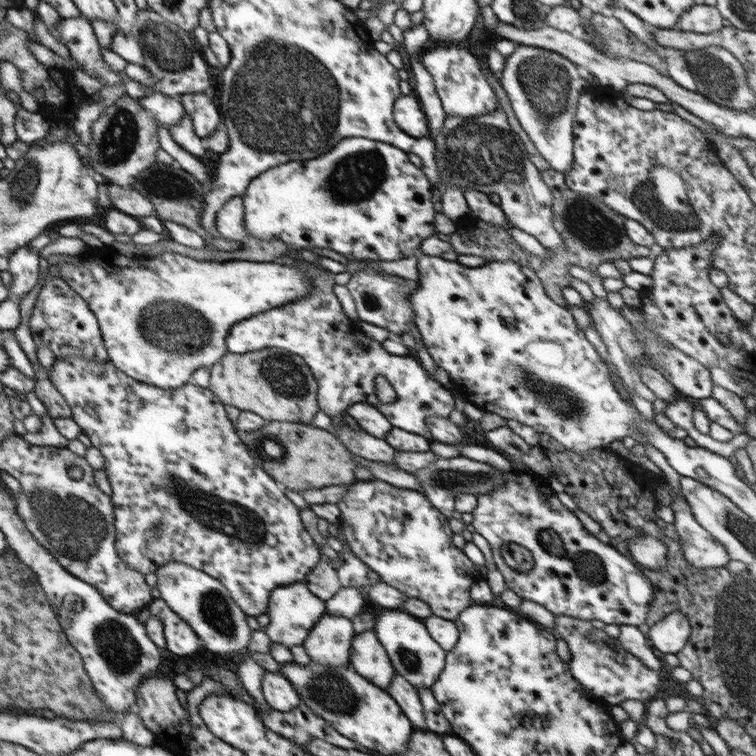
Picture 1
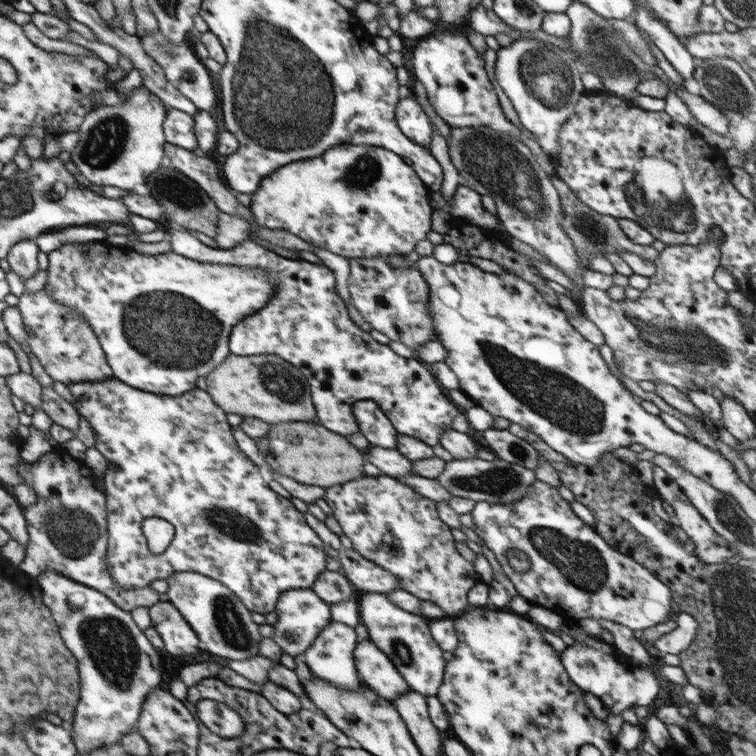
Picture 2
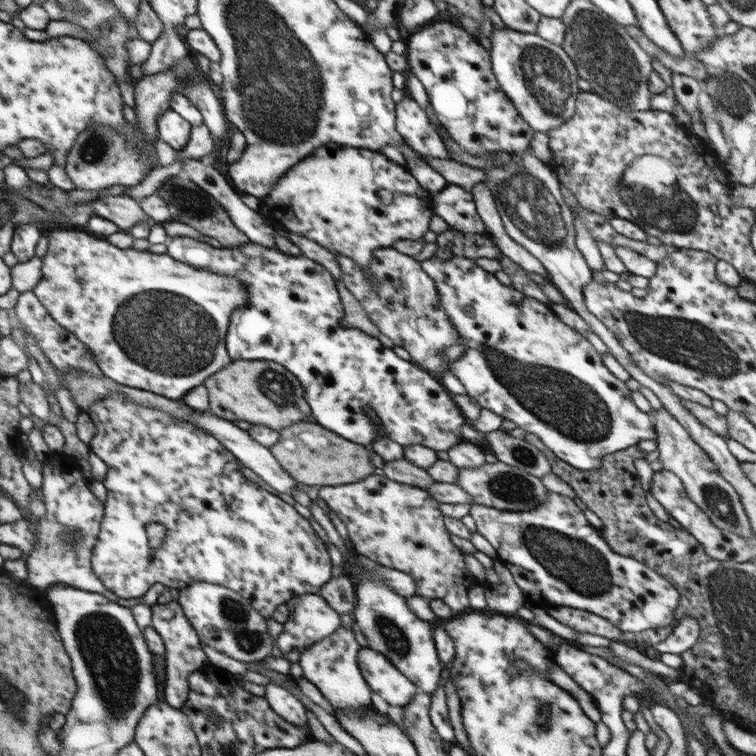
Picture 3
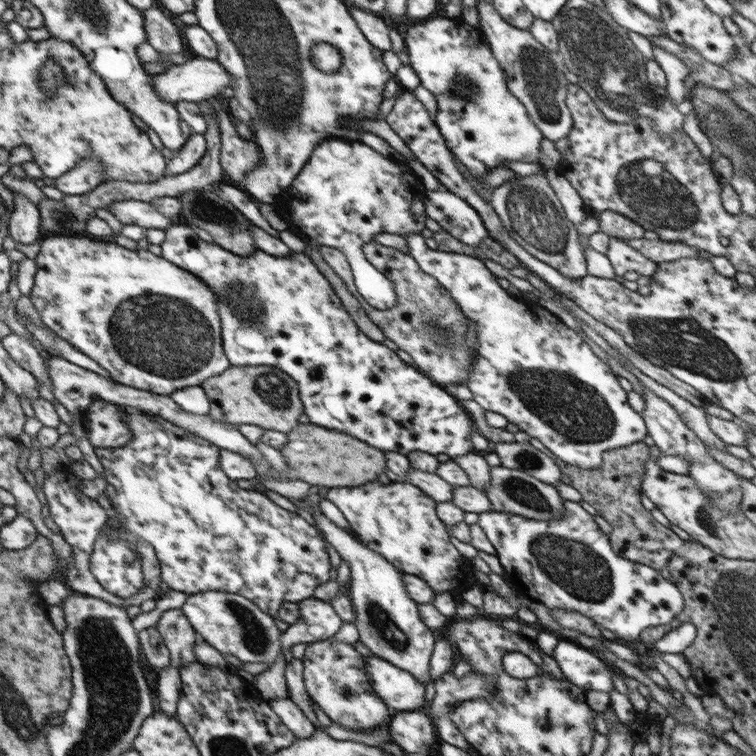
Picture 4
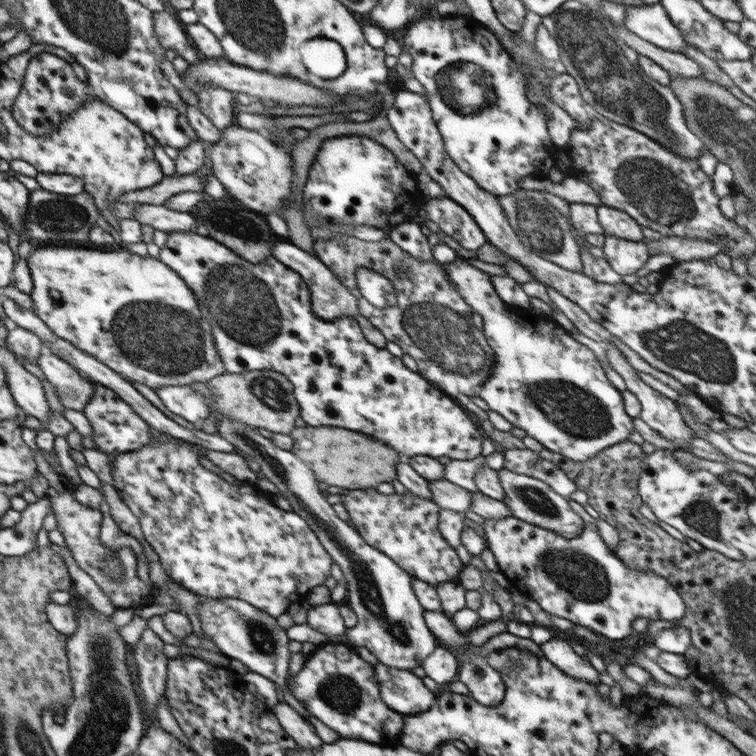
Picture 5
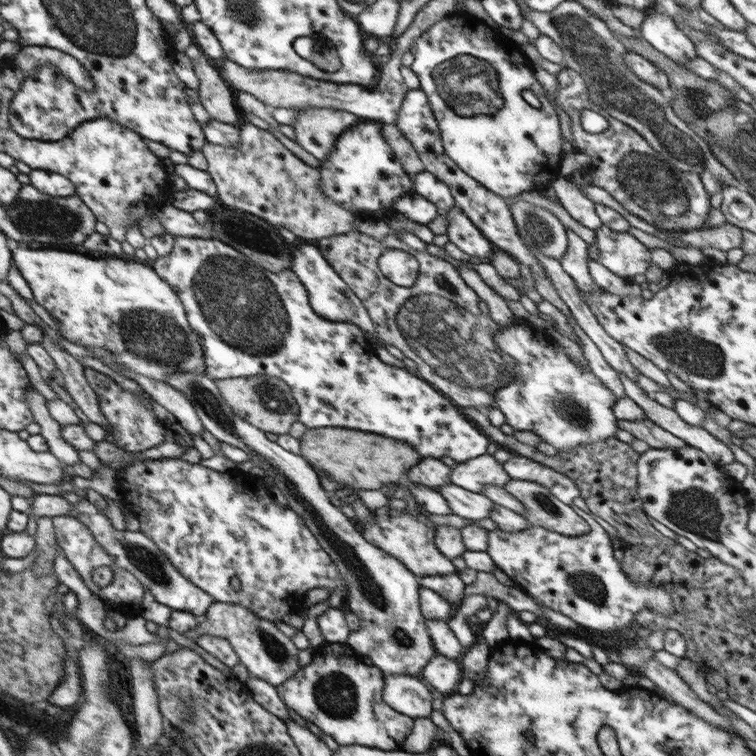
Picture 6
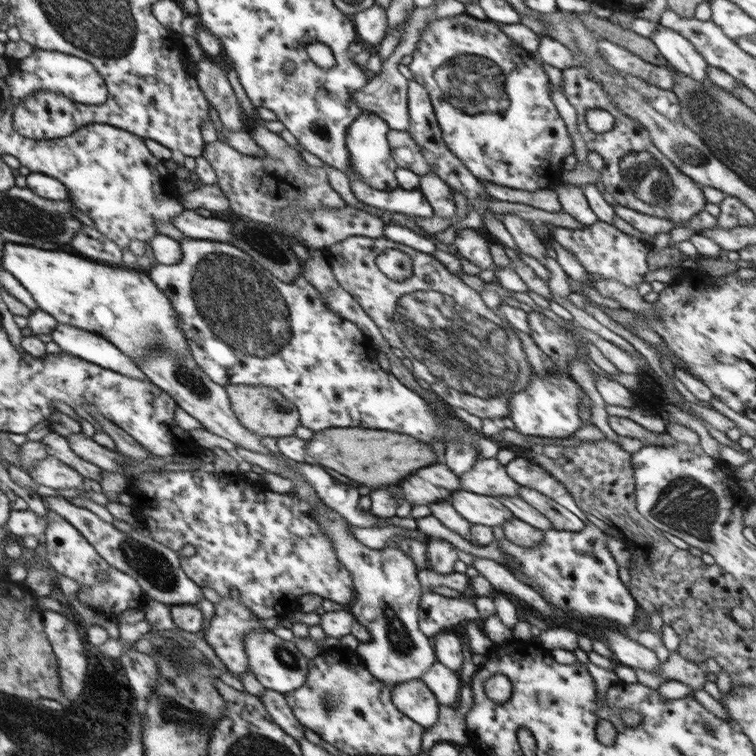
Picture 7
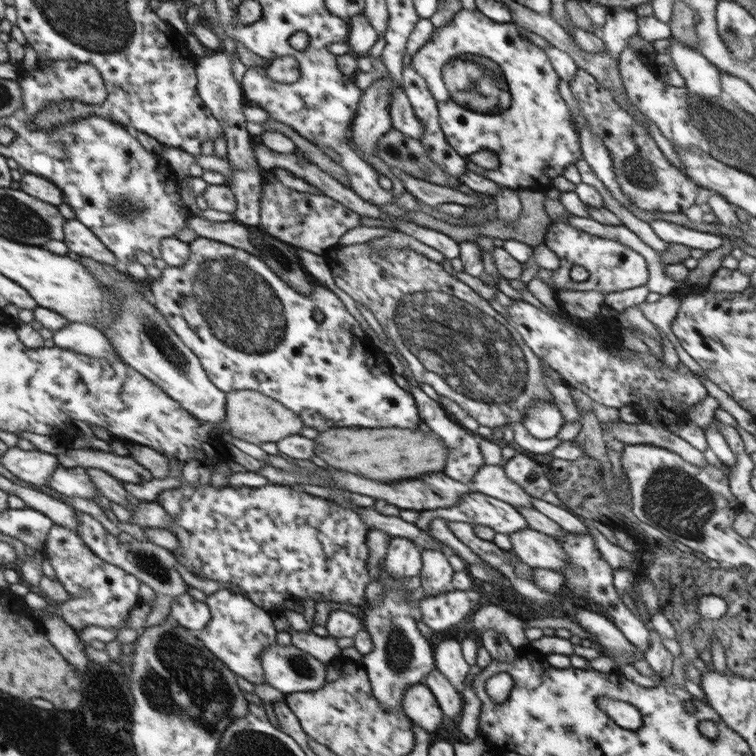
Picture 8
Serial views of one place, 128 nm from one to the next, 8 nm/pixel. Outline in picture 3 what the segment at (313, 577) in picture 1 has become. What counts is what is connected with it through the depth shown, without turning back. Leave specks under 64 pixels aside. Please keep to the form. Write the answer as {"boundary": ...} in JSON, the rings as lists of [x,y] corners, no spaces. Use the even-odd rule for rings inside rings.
{"boundary":[[[346,574],[330,578],[321,586],[319,594],[339,615],[352,614],[356,606],[355,585]]]}

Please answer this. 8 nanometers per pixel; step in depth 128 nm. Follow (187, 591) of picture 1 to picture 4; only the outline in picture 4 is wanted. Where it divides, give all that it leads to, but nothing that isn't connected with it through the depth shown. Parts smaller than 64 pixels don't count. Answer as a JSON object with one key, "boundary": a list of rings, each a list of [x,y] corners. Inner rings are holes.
{"boundary":[[[218,590],[196,592],[187,596],[181,609],[204,641],[221,653],[232,654],[244,663],[264,663],[270,668],[282,652],[282,631],[276,627],[275,618],[239,594]]]}

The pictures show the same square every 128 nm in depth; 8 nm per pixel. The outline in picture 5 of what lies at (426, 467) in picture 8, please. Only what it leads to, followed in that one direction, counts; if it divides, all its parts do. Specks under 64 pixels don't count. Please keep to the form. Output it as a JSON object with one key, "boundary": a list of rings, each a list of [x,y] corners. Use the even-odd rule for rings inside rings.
{"boundary":[[[304,426],[304,428],[294,428],[292,432],[294,438],[294,454],[312,466],[314,474],[318,480],[330,484],[330,486],[340,486],[348,490],[358,490],[358,488],[372,488],[378,486],[380,482],[390,482],[396,478],[396,464],[400,462],[410,462],[408,456],[401,456],[396,450],[392,450],[374,438],[368,438],[364,434],[356,434],[352,430],[340,430],[340,428],[314,428]]]}

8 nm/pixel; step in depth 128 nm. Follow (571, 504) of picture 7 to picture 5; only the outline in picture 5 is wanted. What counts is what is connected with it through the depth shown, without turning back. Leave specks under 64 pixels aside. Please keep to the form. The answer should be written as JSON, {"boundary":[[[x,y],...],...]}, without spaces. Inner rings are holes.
{"boundary":[[[506,450],[504,455],[504,469],[510,470],[517,474],[524,474],[542,480],[548,483],[554,492],[568,496],[576,492],[576,483],[572,482],[560,468],[557,468],[552,462],[543,460],[538,453],[532,450]]]}

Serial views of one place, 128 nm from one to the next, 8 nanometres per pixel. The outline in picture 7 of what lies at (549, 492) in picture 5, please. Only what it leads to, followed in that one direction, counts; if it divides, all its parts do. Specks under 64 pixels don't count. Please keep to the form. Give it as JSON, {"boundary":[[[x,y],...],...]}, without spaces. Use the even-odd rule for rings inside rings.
{"boundary":[[[520,486],[518,496],[544,514],[552,522],[553,529],[555,530],[581,532],[586,526],[568,508],[564,508],[564,506],[558,504],[555,500],[542,494],[542,492],[538,492],[538,490],[534,490],[534,488]]]}

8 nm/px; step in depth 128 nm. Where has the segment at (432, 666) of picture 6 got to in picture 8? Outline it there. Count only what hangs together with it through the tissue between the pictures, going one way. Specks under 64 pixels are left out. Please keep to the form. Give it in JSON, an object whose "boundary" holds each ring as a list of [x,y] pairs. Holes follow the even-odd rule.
{"boundary":[[[437,669],[427,675],[424,684],[434,693],[444,716],[461,716],[464,704],[462,694]]]}

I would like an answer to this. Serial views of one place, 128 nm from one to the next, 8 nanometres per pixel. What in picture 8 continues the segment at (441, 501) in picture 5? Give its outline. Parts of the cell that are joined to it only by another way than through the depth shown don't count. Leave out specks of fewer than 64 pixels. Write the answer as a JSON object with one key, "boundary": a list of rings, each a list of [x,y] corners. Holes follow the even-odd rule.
{"boundary":[[[474,490],[464,494],[460,502],[450,508],[424,510],[419,516],[415,526],[422,531],[429,529],[434,518],[466,522],[472,526],[480,524],[494,530],[495,533],[509,536],[529,528],[528,522],[516,507]]]}

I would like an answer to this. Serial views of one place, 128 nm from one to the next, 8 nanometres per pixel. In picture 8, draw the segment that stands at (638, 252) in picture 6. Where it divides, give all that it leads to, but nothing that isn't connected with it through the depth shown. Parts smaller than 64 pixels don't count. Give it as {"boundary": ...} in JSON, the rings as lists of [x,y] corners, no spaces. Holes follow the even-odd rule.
{"boundary":[[[552,223],[545,234],[543,242],[558,256],[560,265],[558,269],[552,271],[552,282],[554,285],[549,287],[554,293],[560,290],[596,290],[602,292],[604,297],[610,292],[620,292],[627,288],[636,288],[644,286],[648,282],[649,270],[647,262],[636,250],[630,246],[620,244],[618,240],[610,238],[600,238],[592,234],[580,231],[577,228],[568,225],[568,223]],[[573,266],[584,266],[588,271],[586,281],[574,281],[570,277],[570,270]]]}

